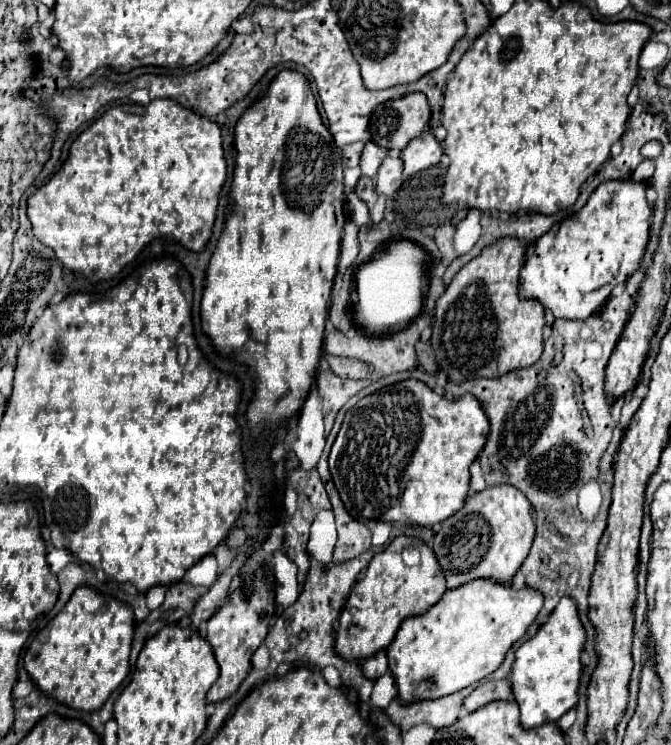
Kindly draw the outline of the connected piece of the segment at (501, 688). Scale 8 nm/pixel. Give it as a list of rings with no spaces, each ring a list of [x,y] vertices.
[[[483,681],[475,687],[475,691],[471,695],[465,697],[463,709],[465,709],[465,713],[471,713],[491,701],[509,701],[509,699],[511,699],[509,681]]]

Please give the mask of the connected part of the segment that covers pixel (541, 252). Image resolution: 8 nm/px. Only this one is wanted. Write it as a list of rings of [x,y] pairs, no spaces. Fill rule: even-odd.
[[[625,179],[625,181],[605,181],[601,183],[589,197],[587,205],[577,211],[575,215],[559,221],[537,239],[535,249],[527,255],[525,265],[521,269],[521,285],[519,285],[519,297],[521,299],[535,299],[543,305],[545,311],[551,311],[557,319],[569,319],[569,321],[583,321],[599,311],[601,305],[609,299],[613,287],[617,283],[625,283],[627,277],[639,269],[647,239],[649,239],[649,219],[651,209],[645,199],[647,185]]]

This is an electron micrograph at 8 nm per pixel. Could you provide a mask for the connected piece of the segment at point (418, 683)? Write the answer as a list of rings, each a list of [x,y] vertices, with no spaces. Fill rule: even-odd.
[[[477,579],[447,591],[427,613],[405,619],[387,647],[389,671],[395,679],[399,701],[409,705],[423,699],[439,699],[491,675],[503,663],[511,645],[525,635],[541,605],[543,597],[535,589],[513,591],[509,583],[499,585],[491,579]]]

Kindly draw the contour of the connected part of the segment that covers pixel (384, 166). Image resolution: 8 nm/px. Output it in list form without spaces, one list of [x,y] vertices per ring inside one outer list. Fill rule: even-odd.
[[[387,155],[377,171],[375,191],[389,197],[403,185],[403,167],[399,155]]]

